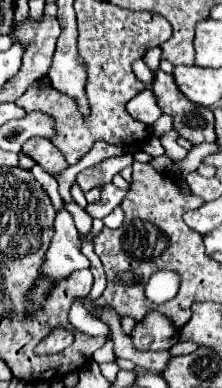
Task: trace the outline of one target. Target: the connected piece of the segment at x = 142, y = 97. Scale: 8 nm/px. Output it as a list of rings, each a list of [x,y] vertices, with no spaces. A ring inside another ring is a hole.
[[[142,90],[140,94],[136,94],[128,106],[126,106],[128,114],[140,122],[144,122],[146,126],[152,126],[160,116],[162,116],[162,110],[156,102],[156,96],[152,94],[152,90]]]

